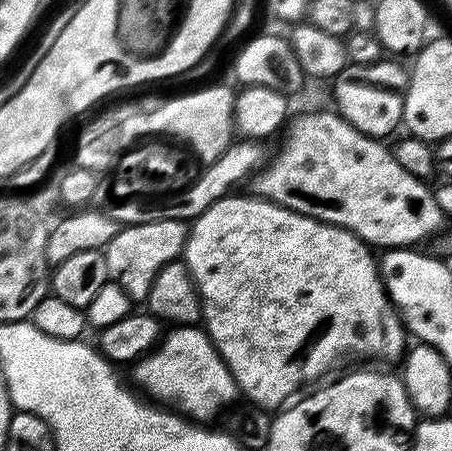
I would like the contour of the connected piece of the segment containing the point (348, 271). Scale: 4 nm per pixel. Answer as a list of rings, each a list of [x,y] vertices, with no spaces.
[[[233,197],[220,198],[218,202],[211,204],[211,208],[207,208],[207,212],[192,219],[189,226],[189,239],[185,242],[183,251],[183,261],[189,274],[193,277],[198,294],[201,295],[203,329],[213,342],[214,348],[221,355],[231,376],[237,382],[238,391],[242,395],[246,394],[249,397],[246,399],[252,405],[270,408],[269,406],[278,405],[277,407],[280,407],[282,404],[288,403],[298,393],[296,390],[300,386],[324,379],[326,377],[324,374],[336,362],[341,362],[344,358],[382,358],[385,362],[395,361],[394,363],[396,363],[404,355],[407,349],[406,328],[402,325],[397,310],[394,309],[393,303],[386,295],[385,286],[381,281],[381,271],[378,269],[378,261],[375,259],[374,251],[366,243],[362,242],[356,234],[343,229],[342,226],[333,226],[330,222],[321,222],[317,218],[309,218],[305,214],[296,214],[295,211],[288,210],[286,206],[277,206],[274,202],[265,201],[264,198]]]

